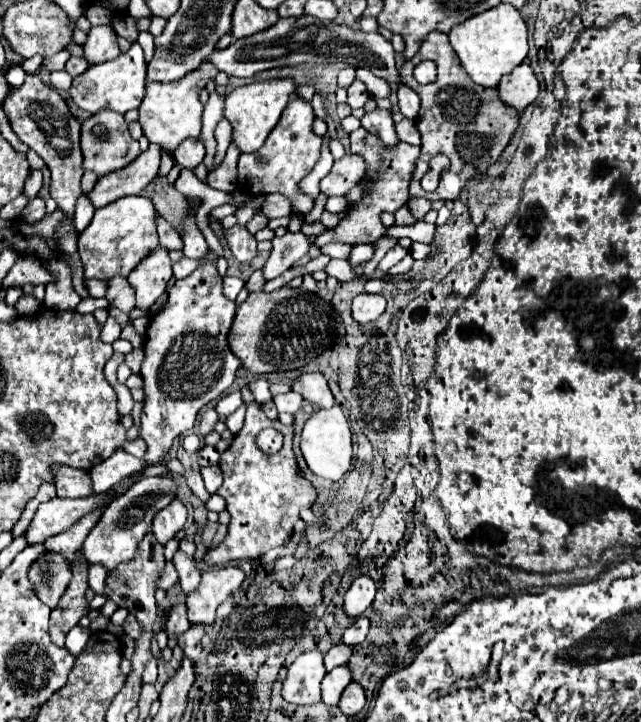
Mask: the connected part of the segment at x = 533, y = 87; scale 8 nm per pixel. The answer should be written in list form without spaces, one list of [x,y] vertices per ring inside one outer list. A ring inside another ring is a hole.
[[[520,64],[512,74],[506,74],[498,84],[500,100],[506,106],[512,106],[516,112],[522,112],[528,104],[532,104],[538,92],[538,80],[528,64]]]

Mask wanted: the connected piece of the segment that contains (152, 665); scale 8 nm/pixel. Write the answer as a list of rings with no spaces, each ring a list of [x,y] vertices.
[[[152,658],[147,662],[142,675],[142,682],[144,684],[153,684],[156,682],[158,677],[158,667],[155,658]]]

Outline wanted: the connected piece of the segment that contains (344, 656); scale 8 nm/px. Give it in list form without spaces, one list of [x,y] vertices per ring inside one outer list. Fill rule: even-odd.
[[[336,644],[336,646],[332,646],[332,648],[324,654],[324,666],[326,666],[326,670],[330,672],[330,670],[336,668],[336,666],[344,666],[344,664],[350,660],[350,656],[352,656],[352,648],[350,648],[350,646],[346,646],[346,644]]]

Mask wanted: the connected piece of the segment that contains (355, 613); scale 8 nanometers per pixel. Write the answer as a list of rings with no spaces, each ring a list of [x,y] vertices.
[[[360,576],[352,582],[348,592],[344,594],[344,614],[350,618],[358,618],[366,612],[366,608],[374,602],[376,584],[368,576]]]

